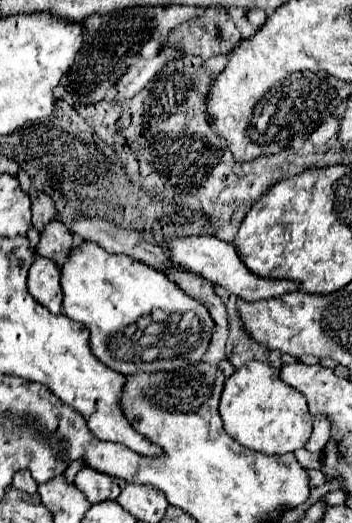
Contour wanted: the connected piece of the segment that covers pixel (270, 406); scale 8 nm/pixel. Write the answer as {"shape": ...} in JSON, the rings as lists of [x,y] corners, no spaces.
{"shape":[[[249,361],[225,379],[219,415],[225,431],[233,439],[265,455],[283,455],[305,447],[313,429],[313,419],[309,419],[309,411],[305,411],[305,397],[279,379],[277,367],[261,361]]]}

